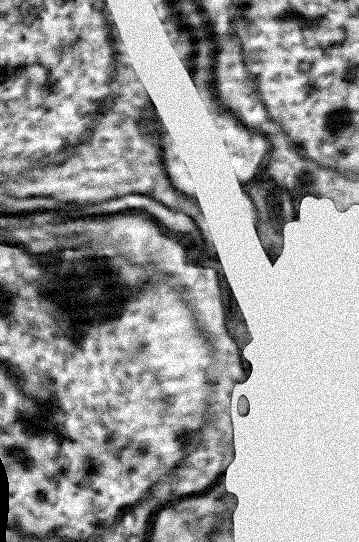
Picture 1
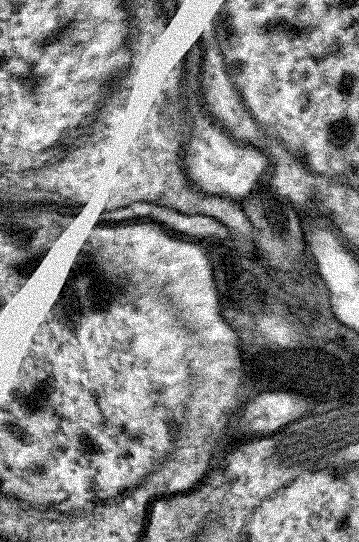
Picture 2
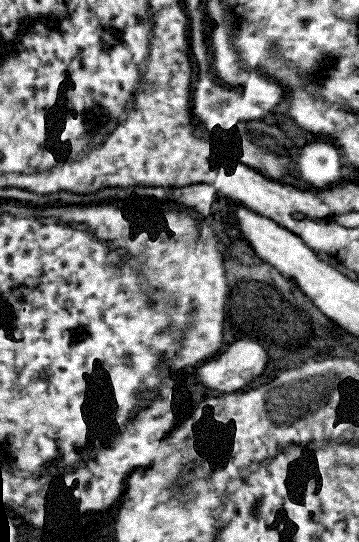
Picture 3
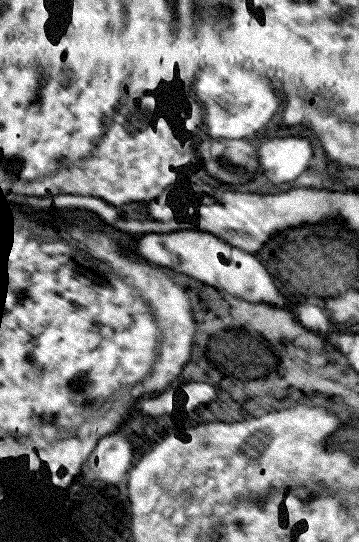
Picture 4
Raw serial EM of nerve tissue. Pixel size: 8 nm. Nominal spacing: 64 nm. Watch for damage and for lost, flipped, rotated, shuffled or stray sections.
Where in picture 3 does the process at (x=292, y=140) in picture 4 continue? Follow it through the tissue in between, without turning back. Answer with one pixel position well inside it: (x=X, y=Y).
(x=320, y=165)

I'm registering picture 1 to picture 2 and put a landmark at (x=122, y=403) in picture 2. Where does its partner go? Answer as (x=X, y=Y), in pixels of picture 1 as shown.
(x=127, y=417)

